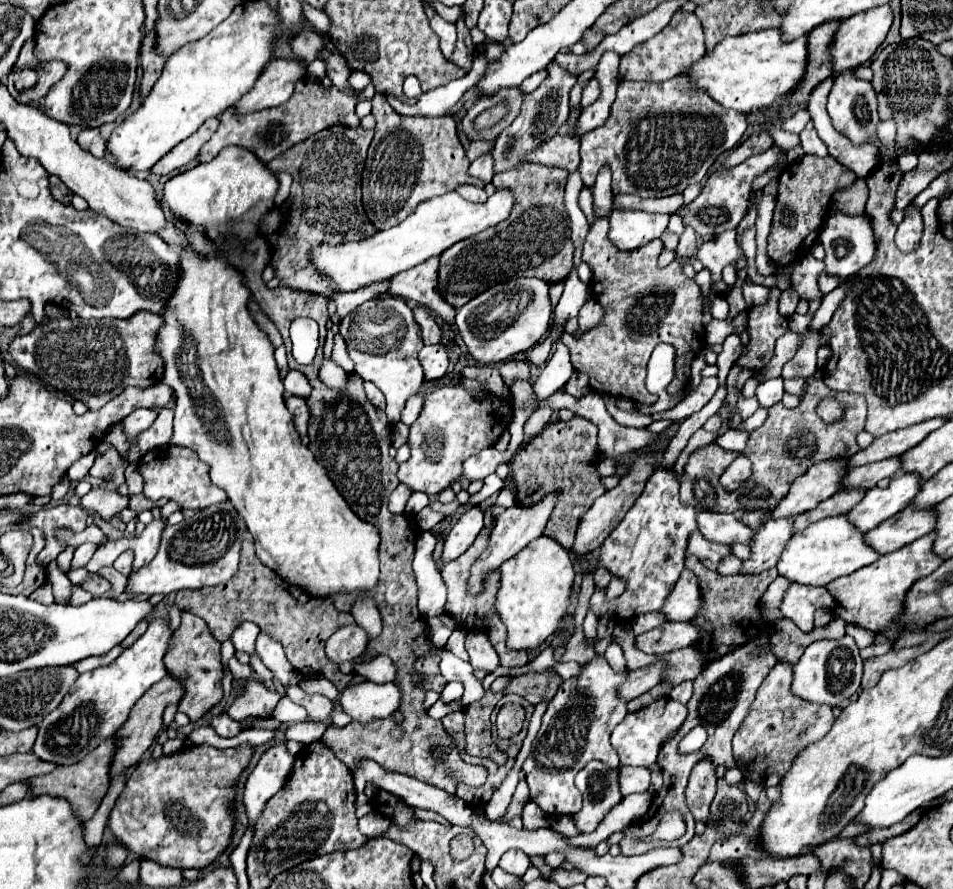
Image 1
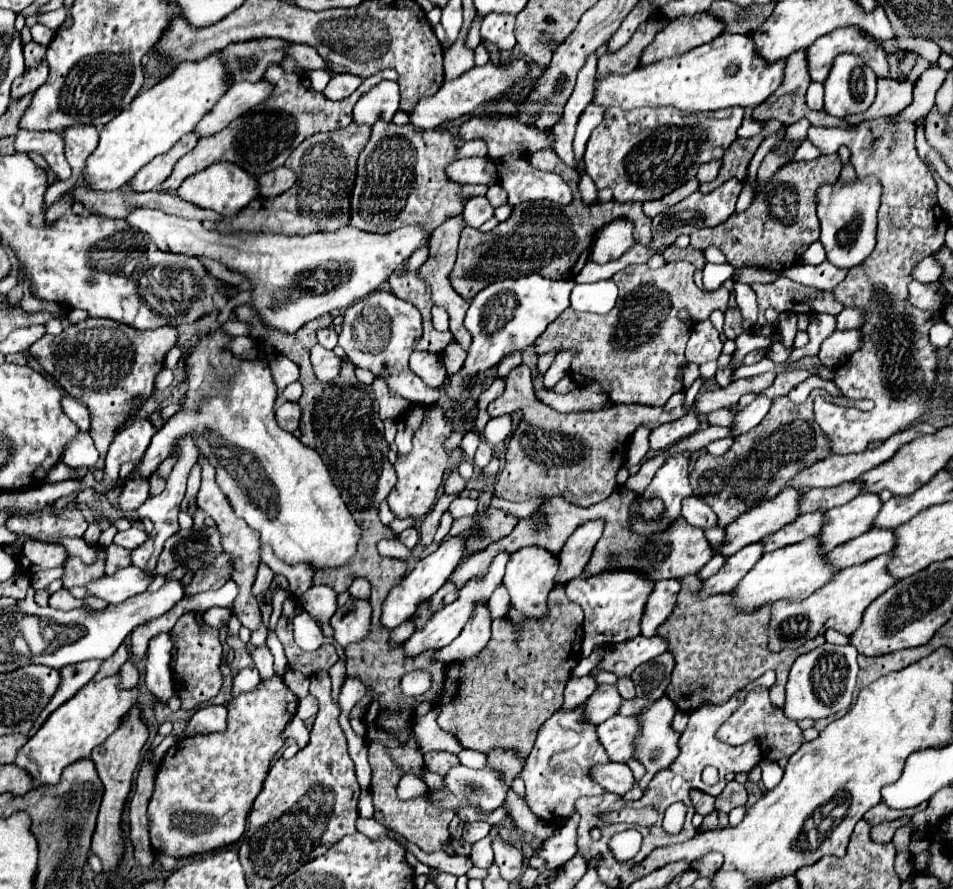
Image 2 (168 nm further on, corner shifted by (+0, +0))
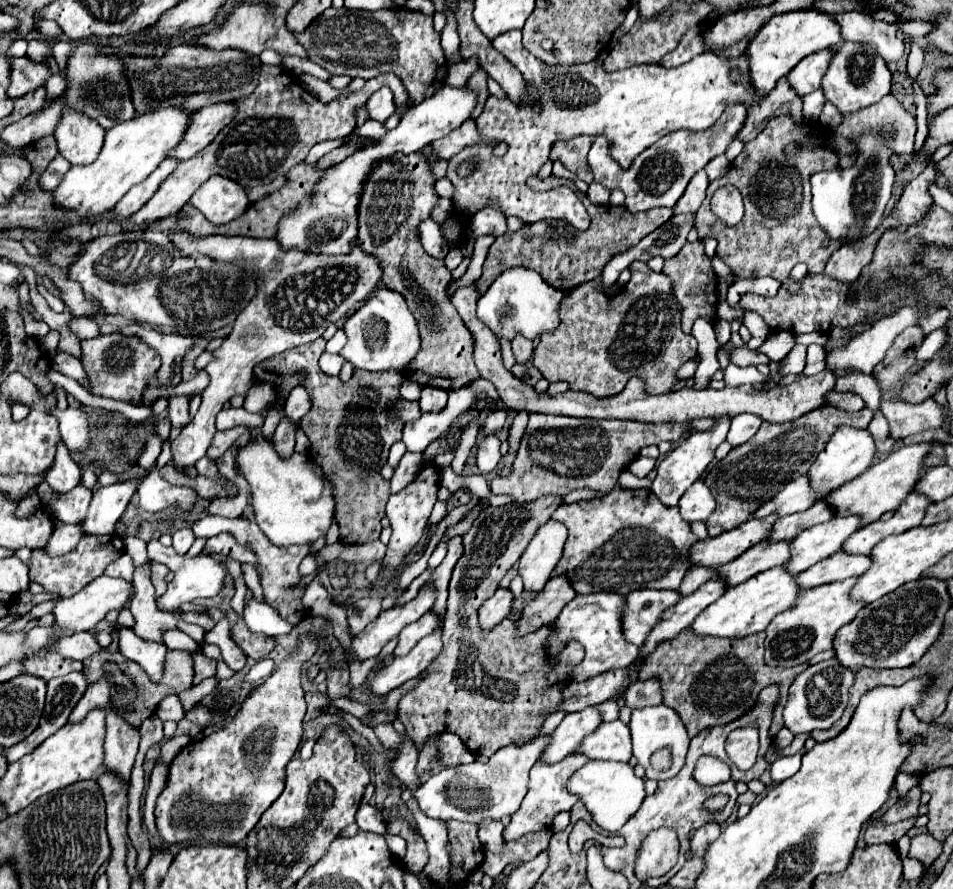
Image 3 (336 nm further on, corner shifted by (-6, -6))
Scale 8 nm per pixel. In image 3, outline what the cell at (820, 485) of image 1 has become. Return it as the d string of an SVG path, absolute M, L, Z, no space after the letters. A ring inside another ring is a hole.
M768 516L762 520L748 520L740 524L738 528L728 530L716 538L698 540L690 550L692 564L706 566L706 568L718 568L726 562L736 560L740 554L744 554L754 544L766 540L774 522L776 522L776 516Z

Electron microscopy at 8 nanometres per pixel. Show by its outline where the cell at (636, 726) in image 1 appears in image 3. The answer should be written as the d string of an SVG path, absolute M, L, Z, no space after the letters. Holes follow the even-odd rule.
M620 720L616 722L602 722L598 730L588 734L584 742L580 742L580 748L574 750L574 754L584 754L592 760L616 760L616 762L628 762L630 756L630 730Z

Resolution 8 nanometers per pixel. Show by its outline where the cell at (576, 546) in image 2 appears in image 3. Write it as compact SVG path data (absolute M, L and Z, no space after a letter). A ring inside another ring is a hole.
M562 576L552 578L544 590L540 594L534 596L534 600L530 600L524 608L524 612L518 616L516 620L516 634L528 634L530 630L536 630L540 626L550 626L560 610L576 596L576 592L572 590L570 582Z

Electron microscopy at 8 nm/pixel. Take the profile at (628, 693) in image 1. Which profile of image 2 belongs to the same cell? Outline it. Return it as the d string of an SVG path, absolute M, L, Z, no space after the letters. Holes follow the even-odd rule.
M598 686L586 704L586 720L590 720L592 724L602 724L618 712L622 702L624 698L620 696L616 686Z

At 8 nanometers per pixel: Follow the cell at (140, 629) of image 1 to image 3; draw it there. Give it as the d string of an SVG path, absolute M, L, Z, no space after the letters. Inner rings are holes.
M104 680L90 686L86 690L86 694L80 698L80 702L76 704L76 708L72 710L68 722L82 722L90 710L100 708L100 706L108 706L108 692L110 692L110 686Z

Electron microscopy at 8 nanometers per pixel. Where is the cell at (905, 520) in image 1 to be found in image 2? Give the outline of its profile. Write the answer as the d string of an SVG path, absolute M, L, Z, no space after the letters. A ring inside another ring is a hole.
M870 528L866 534L836 546L828 560L838 568L848 568L854 564L862 564L880 554L888 554L894 548L894 530L890 528Z

